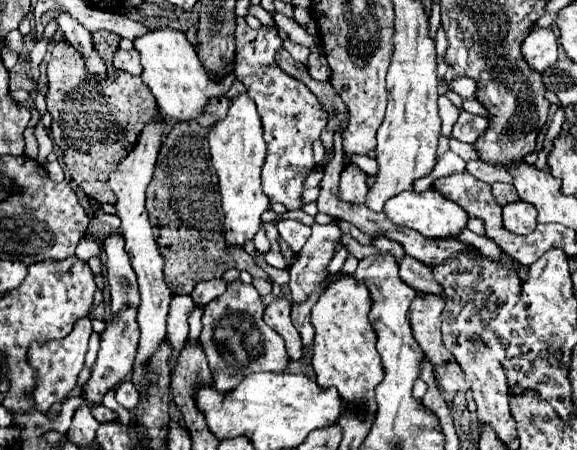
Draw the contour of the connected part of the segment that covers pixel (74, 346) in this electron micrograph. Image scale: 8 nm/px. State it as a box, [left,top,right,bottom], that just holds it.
[27,318,91,412]

